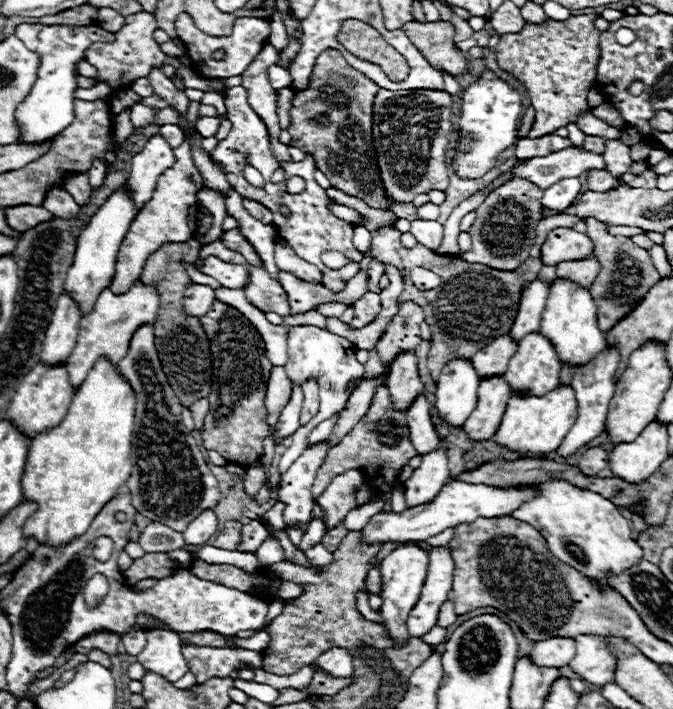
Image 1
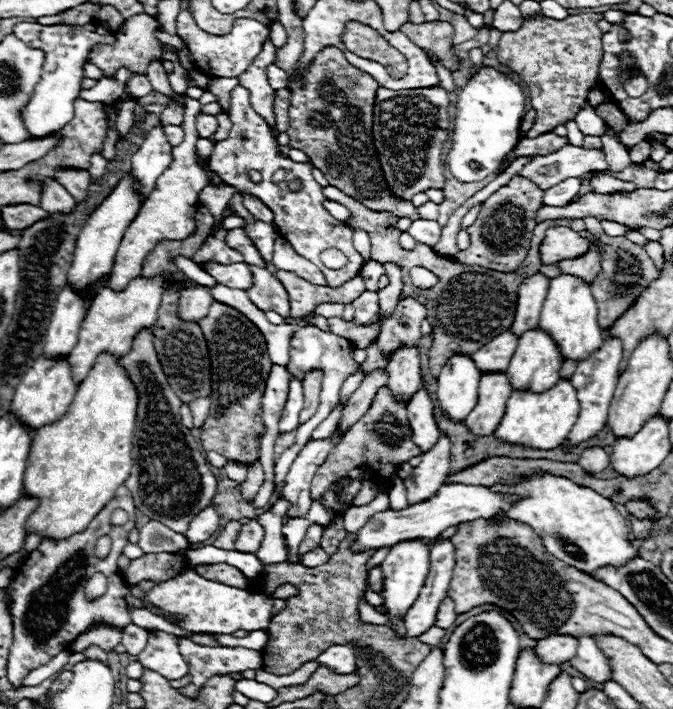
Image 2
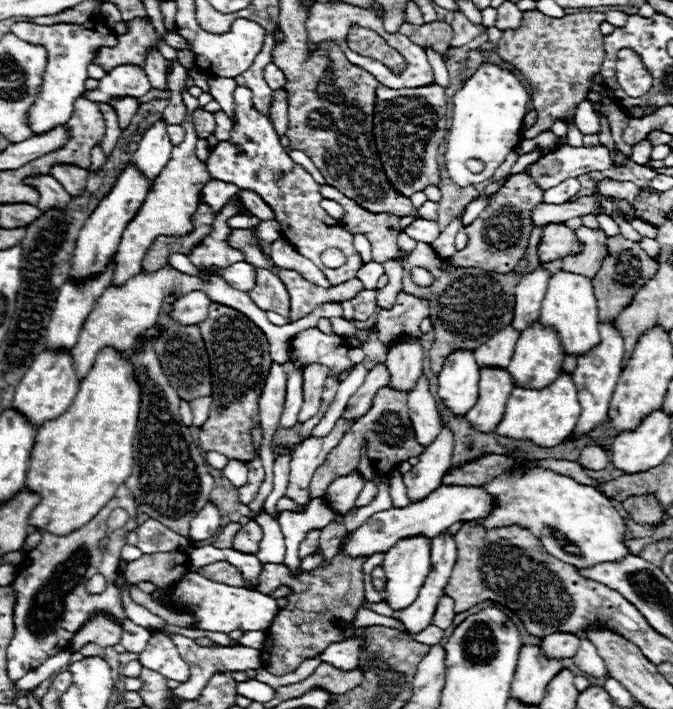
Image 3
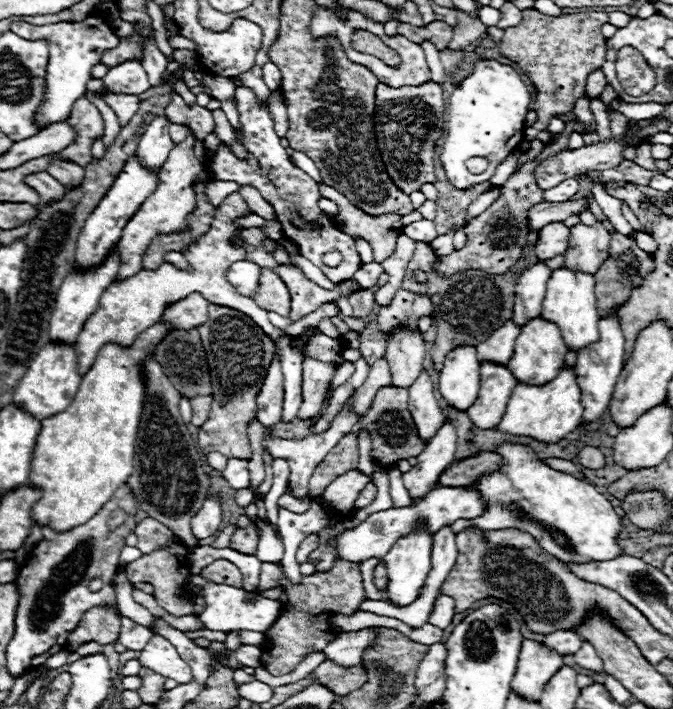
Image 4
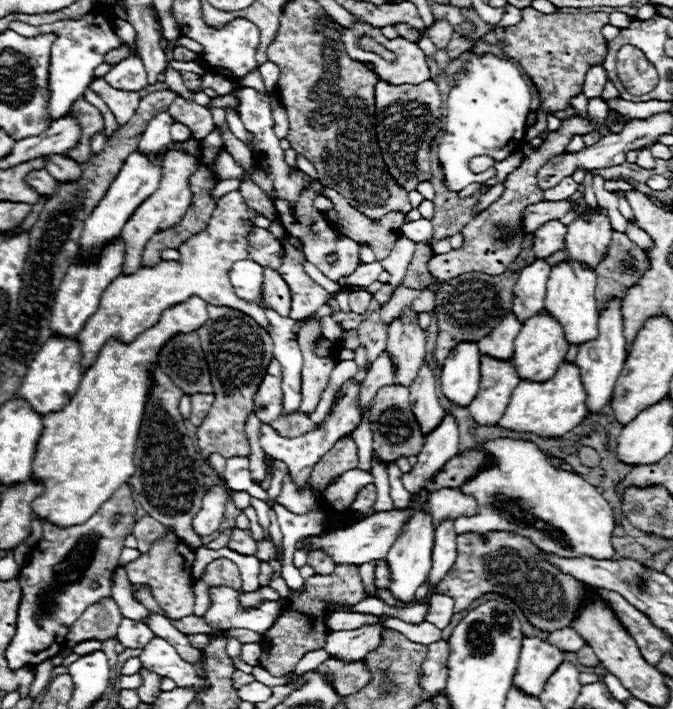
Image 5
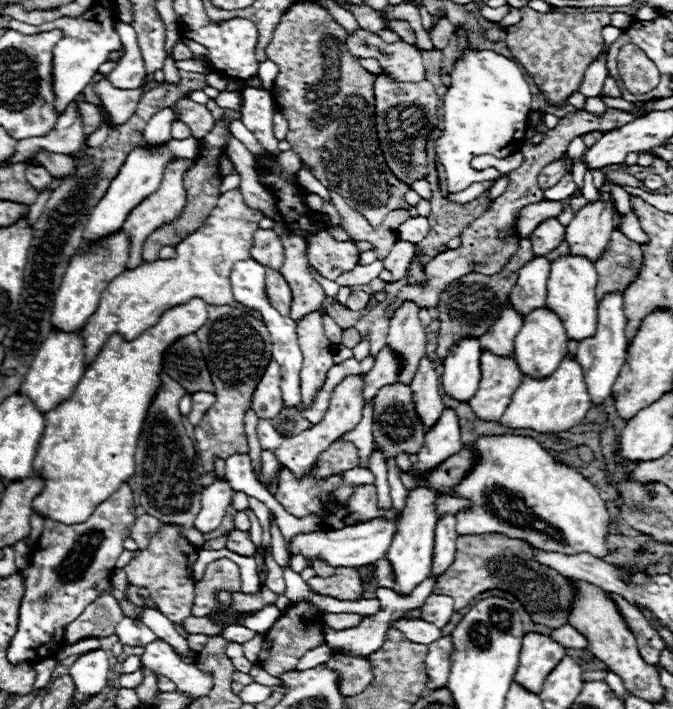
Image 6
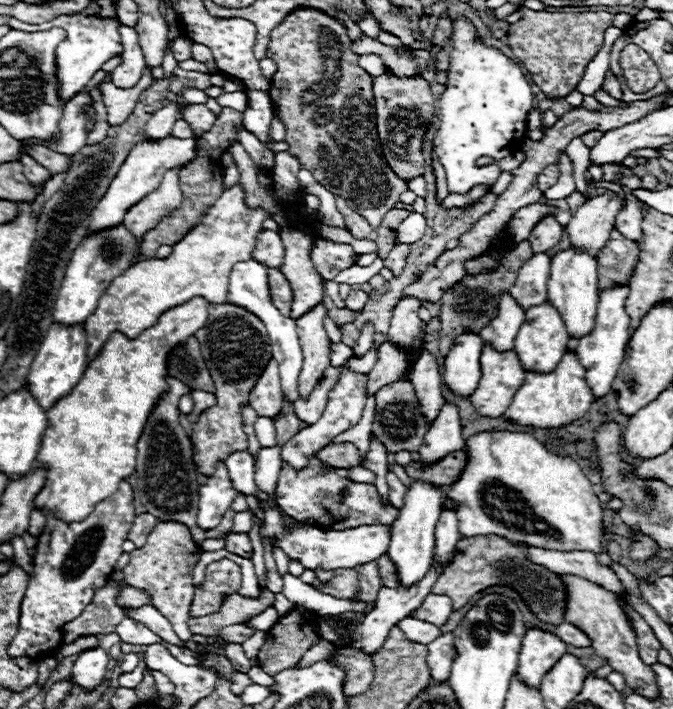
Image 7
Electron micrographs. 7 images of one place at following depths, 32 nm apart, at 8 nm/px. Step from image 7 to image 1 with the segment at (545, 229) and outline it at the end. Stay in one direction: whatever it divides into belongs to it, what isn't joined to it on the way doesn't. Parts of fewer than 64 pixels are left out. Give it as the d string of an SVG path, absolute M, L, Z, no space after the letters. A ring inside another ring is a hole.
M556 228L548 232L546 242L540 248L542 262L546 266L556 266L568 258L586 258L594 250L592 240L572 228Z

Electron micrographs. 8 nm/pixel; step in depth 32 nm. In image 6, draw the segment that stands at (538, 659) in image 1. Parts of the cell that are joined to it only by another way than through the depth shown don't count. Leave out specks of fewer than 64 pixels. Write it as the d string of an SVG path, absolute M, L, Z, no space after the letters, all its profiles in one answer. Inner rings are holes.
M564 624L560 628L556 628L552 632L552 638L556 638L556 642L560 642L566 648L586 648L588 640L570 624Z

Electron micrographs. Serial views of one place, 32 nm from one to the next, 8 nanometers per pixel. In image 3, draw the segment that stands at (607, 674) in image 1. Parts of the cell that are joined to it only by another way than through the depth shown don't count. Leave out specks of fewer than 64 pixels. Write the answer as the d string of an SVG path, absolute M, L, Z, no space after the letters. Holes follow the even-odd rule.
M582 640L580 650L578 650L576 656L574 656L574 664L576 664L582 672L588 672L588 674L594 674L594 676L604 676L604 674L606 674L604 660L598 656L598 652L596 652L596 648L592 646L590 640Z

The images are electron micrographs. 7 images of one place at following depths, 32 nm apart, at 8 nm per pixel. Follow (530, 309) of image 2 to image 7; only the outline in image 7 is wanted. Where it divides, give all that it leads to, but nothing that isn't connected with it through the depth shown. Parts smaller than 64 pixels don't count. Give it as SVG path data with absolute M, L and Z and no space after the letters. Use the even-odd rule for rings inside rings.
M534 254L518 270L516 284L510 288L510 294L524 306L536 306L546 300L546 282L550 274L550 256Z

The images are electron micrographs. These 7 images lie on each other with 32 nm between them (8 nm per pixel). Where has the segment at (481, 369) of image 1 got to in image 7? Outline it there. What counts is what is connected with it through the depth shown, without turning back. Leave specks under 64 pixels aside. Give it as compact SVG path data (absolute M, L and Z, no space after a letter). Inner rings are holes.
M500 294L498 300L498 314L496 318L482 330L484 342L492 342L496 350L510 350L514 348L514 338L524 322L522 306L508 294Z

